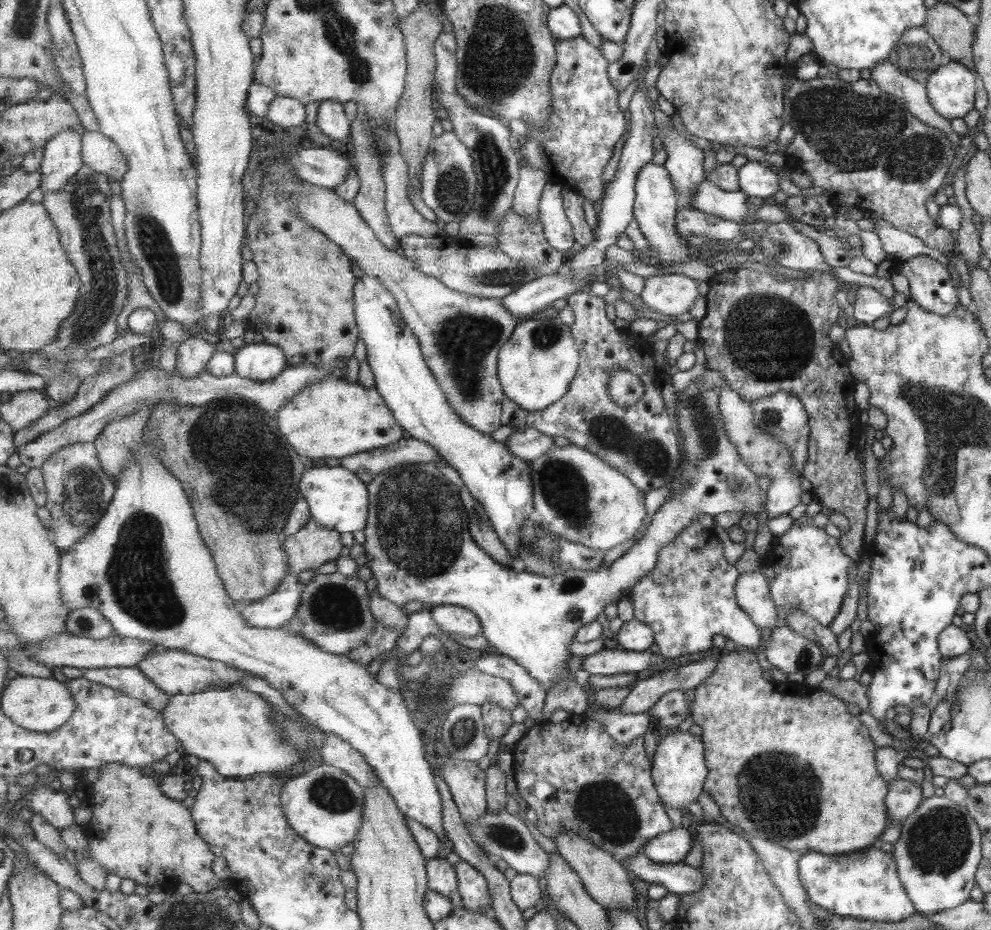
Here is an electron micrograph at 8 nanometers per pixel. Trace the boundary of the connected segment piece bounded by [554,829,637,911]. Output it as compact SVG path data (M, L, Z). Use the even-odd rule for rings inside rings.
M565 829L555 838L557 852L571 865L584 880L584 885L590 892L590 895L599 904L604 905L607 910L618 909L621 907L624 911L635 910L635 884L637 881L629 879L627 869L621 861L613 857L612 852L597 846L588 837L581 836L572 830Z

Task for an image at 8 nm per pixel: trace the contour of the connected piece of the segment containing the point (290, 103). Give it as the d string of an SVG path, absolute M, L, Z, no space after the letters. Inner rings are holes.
M277 95L269 106L266 118L279 128L301 126L306 123L307 108L297 98Z

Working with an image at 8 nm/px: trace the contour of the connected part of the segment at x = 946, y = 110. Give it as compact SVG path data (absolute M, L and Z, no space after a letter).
M943 61L927 78L929 105L945 120L963 118L973 108L973 70L955 61Z

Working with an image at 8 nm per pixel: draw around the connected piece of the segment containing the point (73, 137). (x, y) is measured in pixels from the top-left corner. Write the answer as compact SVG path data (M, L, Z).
M67 129L53 137L45 147L40 172L43 175L41 187L46 194L63 190L84 168L83 135Z

